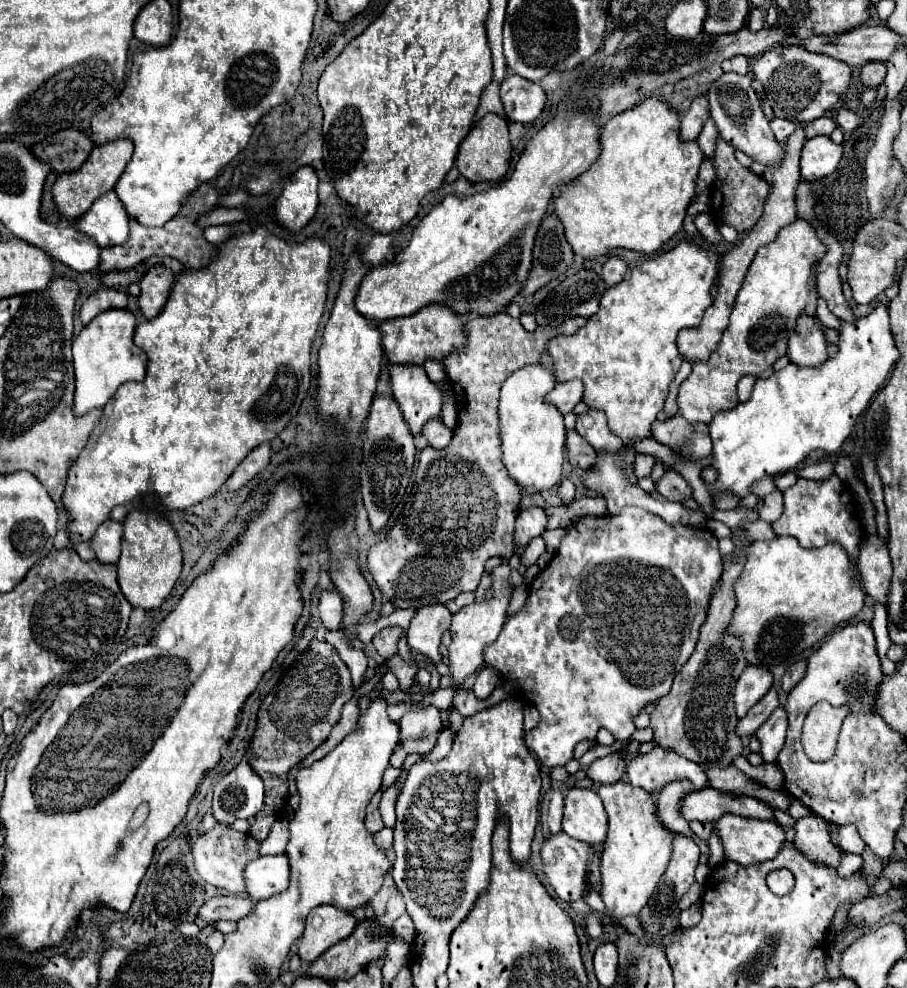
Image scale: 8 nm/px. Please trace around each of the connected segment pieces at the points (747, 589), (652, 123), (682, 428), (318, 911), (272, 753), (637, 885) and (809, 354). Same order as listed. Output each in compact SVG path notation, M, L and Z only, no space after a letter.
M776 537L772 541L756 541L756 543L752 543L748 547L746 567L744 567L740 579L736 581L736 603L738 603L738 607L734 609L734 617L732 617L732 623L730 623L730 633L742 637L744 651L748 653L748 663L752 663L752 665L778 665L778 663L784 663L790 657L800 655L804 649L814 647L816 643L820 643L824 637L828 637L842 623L848 623L850 619L854 619L864 609L864 597L866 597L864 589L860 587L860 583L856 579L856 571L858 571L858 565L852 559L848 559L848 553L840 543L828 543L828 545L820 547L820 549L804 549L794 537Z
M648 97L638 107L610 117L604 123L600 145L600 159L584 175L564 185L560 195L554 199L554 213L566 227L568 243L572 245L574 253L582 255L584 259L594 259L616 247L634 249L640 253L658 251L662 243L682 229L686 207L696 191L698 167L704 161L700 145L696 141L686 143L680 139L678 111L672 111L672 107L658 97Z
M682 415L652 423L652 435L658 443L682 453L686 459L702 461L710 455L712 443L708 439L708 425L688 423Z
M320 905L306 917L304 935L298 941L298 957L304 963L314 963L328 947L352 935L356 919L332 905Z
M316 639L298 655L296 663L284 673L280 683L266 695L258 711L250 753L246 753L250 767L262 777L266 787L264 807L250 827L254 839L264 841L274 821L284 817L290 797L286 781L290 767L300 763L308 753L312 753L328 739L334 723L340 719L344 703L348 703L352 695L352 677L346 663L330 643Z
M610 783L600 785L598 795L608 813L608 837L604 841L604 851L600 857L600 897L606 905L606 915L610 919L624 919L628 915L638 917L668 865L672 833L658 823L654 815L654 801L644 789L632 787L630 783L628 787L624 783Z
M802 315L788 341L788 357L796 365L820 365L828 359L828 341L816 315Z

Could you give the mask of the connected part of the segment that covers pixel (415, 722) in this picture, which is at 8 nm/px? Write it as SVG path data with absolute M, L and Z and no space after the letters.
M426 705L422 709L412 709L400 719L400 735L404 739L408 737L424 737L434 731L440 731L442 727L442 711L434 705Z

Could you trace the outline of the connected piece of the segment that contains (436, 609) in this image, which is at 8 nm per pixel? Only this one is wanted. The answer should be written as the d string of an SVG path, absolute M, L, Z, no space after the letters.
M428 605L418 609L416 617L408 627L408 645L430 657L436 663L442 663L442 635L450 629L450 611L444 605Z

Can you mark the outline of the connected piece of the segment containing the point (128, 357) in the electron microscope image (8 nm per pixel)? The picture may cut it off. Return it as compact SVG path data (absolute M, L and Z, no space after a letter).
M108 309L88 323L72 343L76 373L76 415L86 415L96 407L104 407L124 381L142 381L146 377L148 355L134 345L136 317L126 309Z

